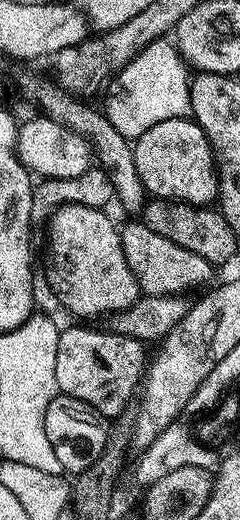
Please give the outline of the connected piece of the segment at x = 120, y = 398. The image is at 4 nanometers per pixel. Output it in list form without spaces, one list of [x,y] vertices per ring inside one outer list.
[[[78,325],[82,327],[70,327],[61,332],[56,345],[56,381],[61,394],[76,397],[82,400],[95,411],[100,412],[105,418],[117,418],[126,407],[133,393],[135,396],[137,387],[143,378],[148,366],[148,354],[144,348],[143,340],[133,339],[131,335],[116,335],[109,329],[93,331],[93,326]]]

